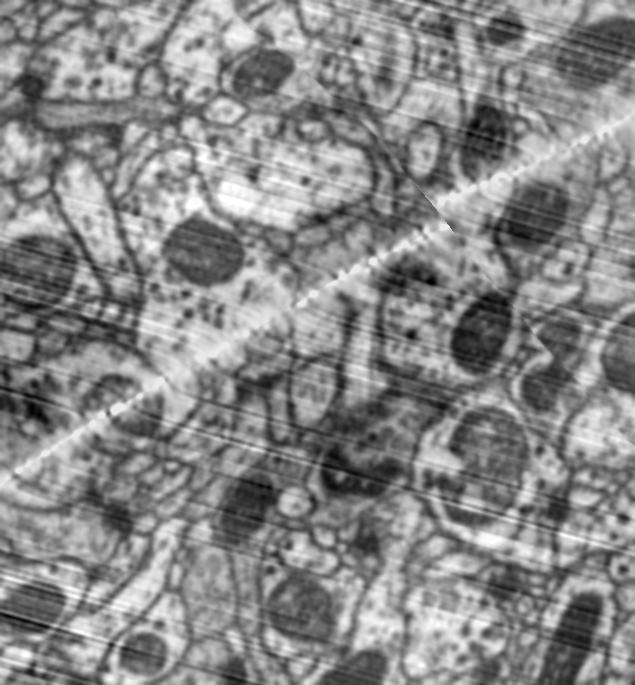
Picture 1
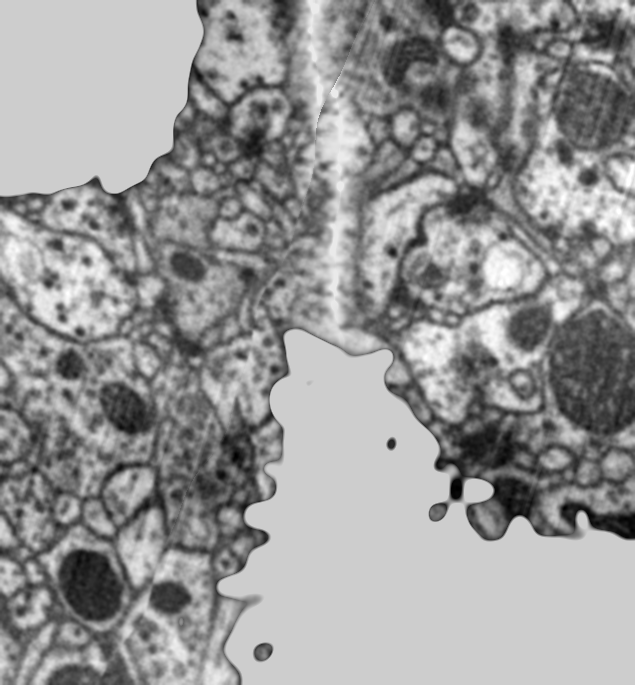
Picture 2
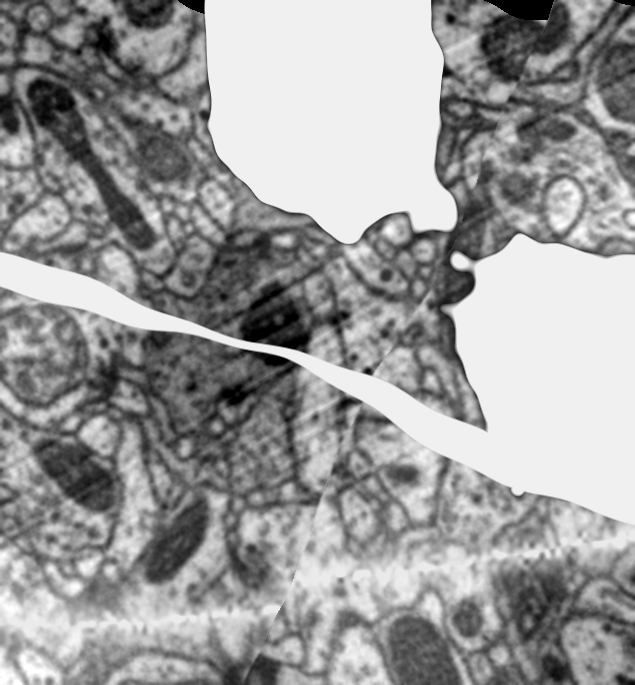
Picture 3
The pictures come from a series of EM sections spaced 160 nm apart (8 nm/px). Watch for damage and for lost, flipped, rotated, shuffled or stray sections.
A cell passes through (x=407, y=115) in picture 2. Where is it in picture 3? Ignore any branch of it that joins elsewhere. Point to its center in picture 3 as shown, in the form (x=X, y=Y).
(x=382, y=277)

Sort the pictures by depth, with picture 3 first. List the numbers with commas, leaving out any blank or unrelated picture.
3, 2, 1

